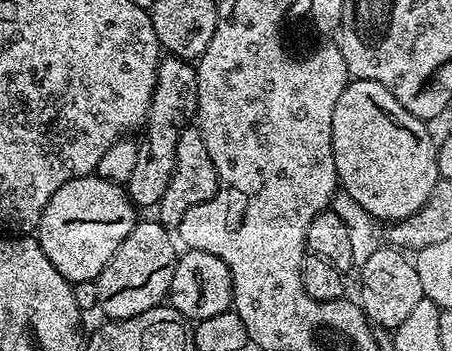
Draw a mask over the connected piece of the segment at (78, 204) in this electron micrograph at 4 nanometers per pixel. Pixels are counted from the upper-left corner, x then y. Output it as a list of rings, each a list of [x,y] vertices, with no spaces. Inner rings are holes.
[[[98,174],[85,175],[60,185],[52,193],[52,201],[40,217],[36,232],[39,245],[44,249],[48,261],[71,285],[89,279],[97,280],[98,274],[112,261],[116,249],[132,233],[136,222],[136,208],[123,184],[102,179]]]

